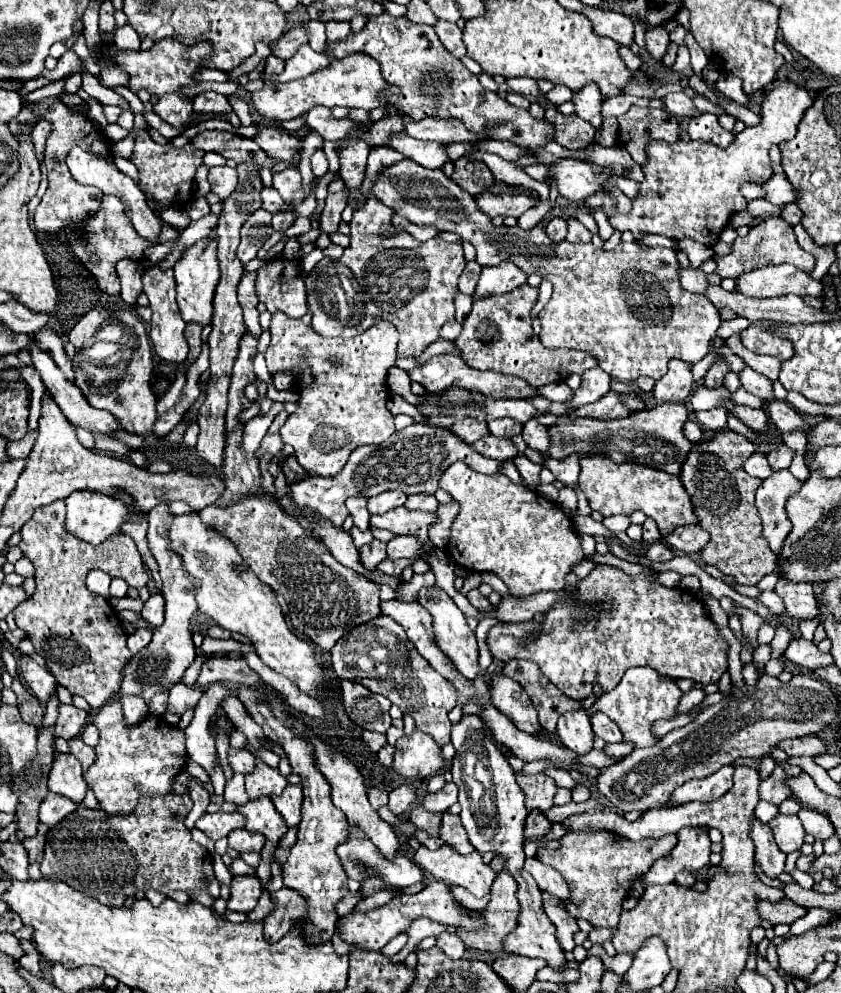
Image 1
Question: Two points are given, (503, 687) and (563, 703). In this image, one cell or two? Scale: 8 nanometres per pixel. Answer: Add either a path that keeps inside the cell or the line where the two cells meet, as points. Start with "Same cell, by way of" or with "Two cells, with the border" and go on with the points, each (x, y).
Two cells, with the border (499, 673), (512, 680), (516, 680), (526, 690), (537, 710), (543, 731)

